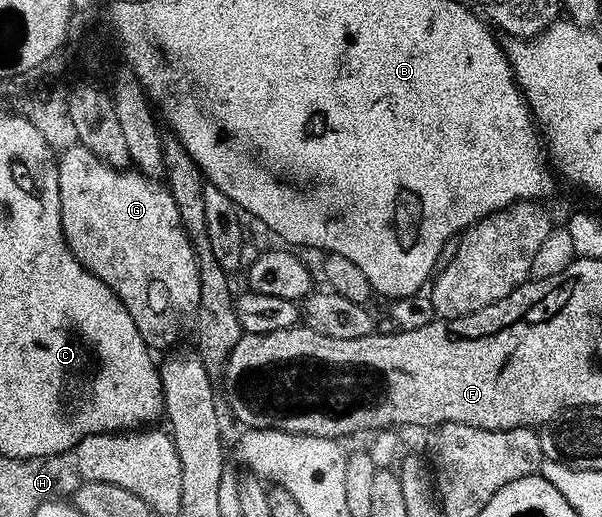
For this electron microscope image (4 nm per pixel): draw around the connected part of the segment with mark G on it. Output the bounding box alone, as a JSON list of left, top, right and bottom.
[58,145,203,348]

